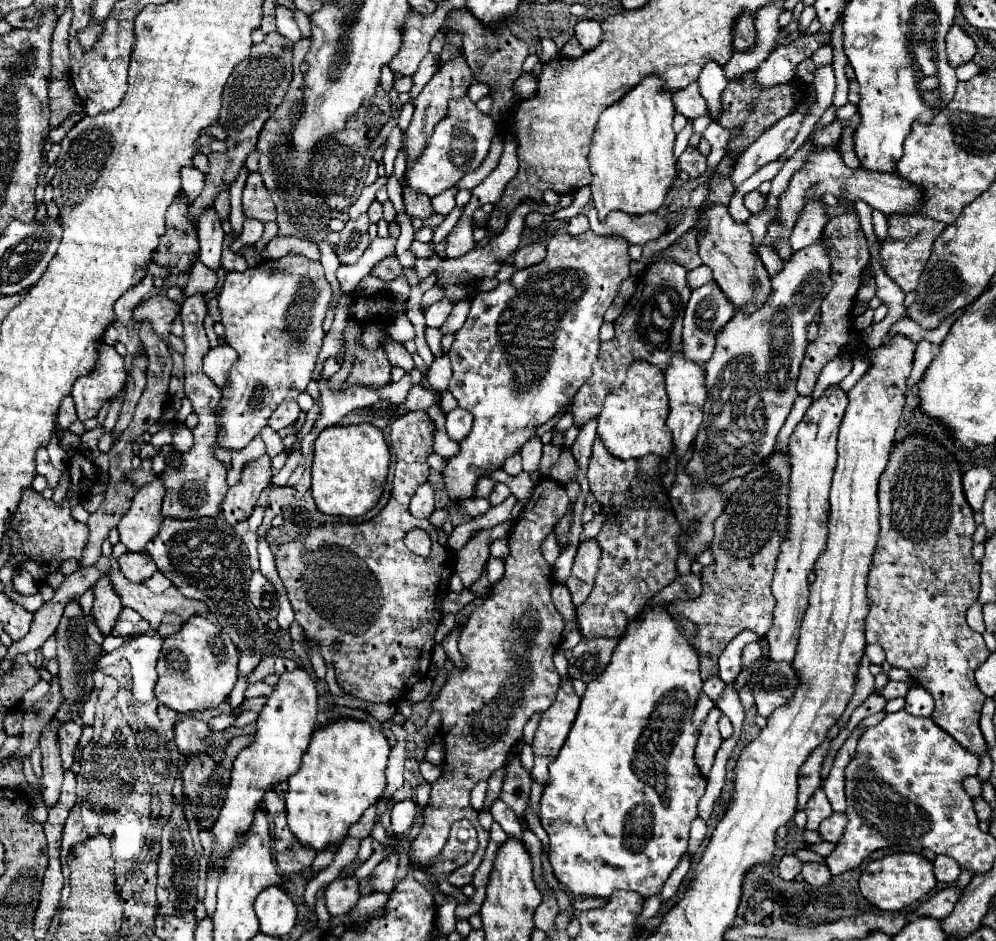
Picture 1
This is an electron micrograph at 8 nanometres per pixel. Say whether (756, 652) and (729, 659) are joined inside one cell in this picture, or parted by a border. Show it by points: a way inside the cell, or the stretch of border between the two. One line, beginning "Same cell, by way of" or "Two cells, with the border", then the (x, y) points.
Two cells, with the border (741, 669), (742, 650), (744, 649), (744, 646), (746, 646), (746, 644), (749, 644), (750, 642), (758, 641)

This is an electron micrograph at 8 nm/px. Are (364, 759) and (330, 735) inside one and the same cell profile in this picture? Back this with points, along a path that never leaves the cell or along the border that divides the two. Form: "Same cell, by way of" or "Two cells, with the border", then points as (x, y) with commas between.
Same cell, by way of (360, 765), (334, 758)

